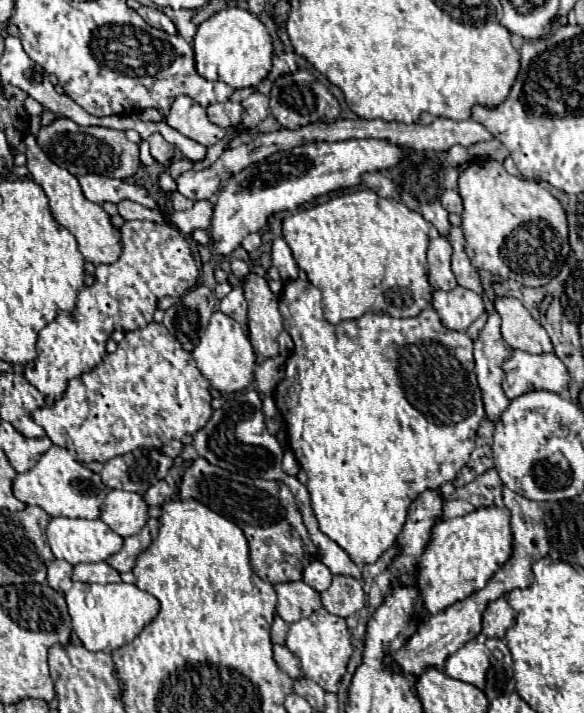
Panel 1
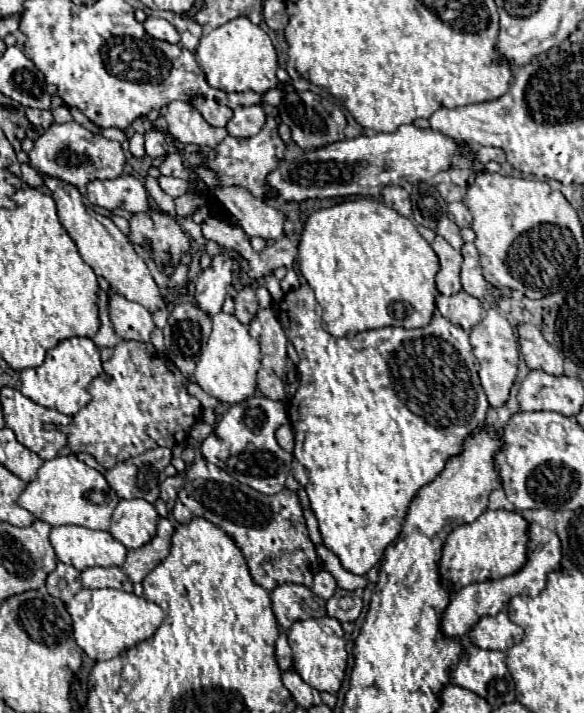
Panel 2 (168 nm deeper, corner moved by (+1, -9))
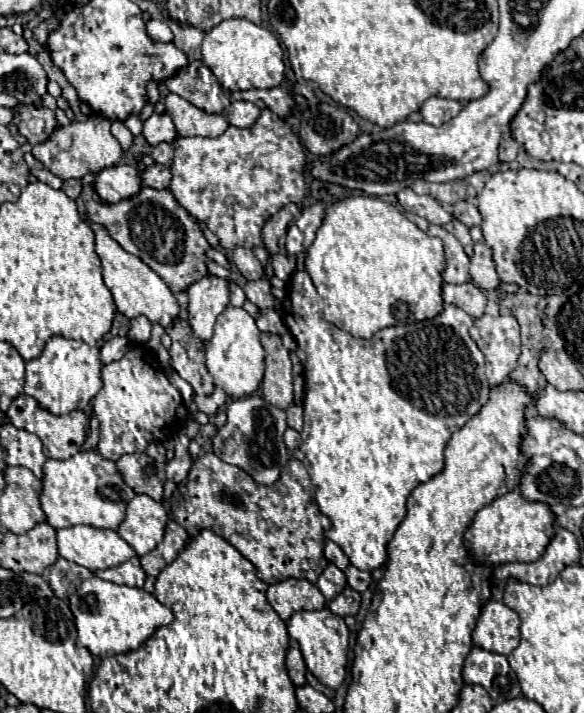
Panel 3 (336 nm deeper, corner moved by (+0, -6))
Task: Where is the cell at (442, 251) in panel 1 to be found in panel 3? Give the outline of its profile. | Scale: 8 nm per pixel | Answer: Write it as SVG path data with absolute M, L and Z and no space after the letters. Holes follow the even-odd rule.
M432 224L426 234L438 236L444 242L444 252L446 252L446 270L442 272L444 282L450 282L450 284L470 282L470 274L468 274L470 260L468 260L464 248L460 246L460 242L456 240L456 236L452 236L448 230L444 230L442 226L436 226L436 224Z

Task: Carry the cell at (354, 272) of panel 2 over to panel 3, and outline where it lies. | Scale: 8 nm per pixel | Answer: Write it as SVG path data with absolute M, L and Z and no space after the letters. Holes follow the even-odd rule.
M350 196L332 204L316 240L306 252L306 270L324 298L324 318L354 338L372 338L386 326L428 320L442 310L442 270L446 268L440 238L430 238L396 206L374 196Z

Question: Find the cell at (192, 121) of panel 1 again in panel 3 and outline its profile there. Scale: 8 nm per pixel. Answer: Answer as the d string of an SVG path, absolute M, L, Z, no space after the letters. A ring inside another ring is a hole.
M168 94L166 110L170 112L178 136L208 136L216 138L224 134L228 128L228 120L222 114L208 114L196 106L192 106L188 100L180 98L178 94Z

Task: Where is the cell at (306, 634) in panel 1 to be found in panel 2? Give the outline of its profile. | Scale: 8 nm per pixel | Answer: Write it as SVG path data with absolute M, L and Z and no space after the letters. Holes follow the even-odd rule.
M333 617L297 621L289 629L289 645L293 649L293 669L301 675L301 679L317 691L337 693L341 689L345 669L347 669L347 649L341 623Z

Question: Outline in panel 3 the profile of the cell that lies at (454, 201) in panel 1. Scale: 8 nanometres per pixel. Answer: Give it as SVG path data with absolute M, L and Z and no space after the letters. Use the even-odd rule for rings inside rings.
M466 200L454 204L454 206L452 206L452 214L454 214L460 222L464 222L466 226L470 226L470 228L472 228L472 226L480 226L480 222L482 222L482 216L480 216L478 208L476 208L472 202L466 202Z

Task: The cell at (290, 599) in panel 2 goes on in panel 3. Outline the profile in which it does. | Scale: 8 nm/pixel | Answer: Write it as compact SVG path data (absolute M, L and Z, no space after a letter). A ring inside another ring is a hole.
M284 580L268 586L268 602L278 612L278 616L288 622L298 610L322 610L326 606L320 590L308 580Z

